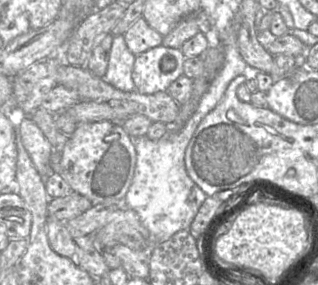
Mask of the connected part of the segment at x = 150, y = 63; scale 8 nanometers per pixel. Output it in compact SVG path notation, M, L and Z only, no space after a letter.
M153 47L136 55L132 79L142 94L166 92L169 85L184 74L186 57L179 48Z

